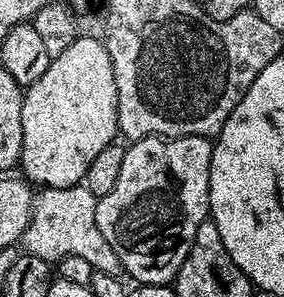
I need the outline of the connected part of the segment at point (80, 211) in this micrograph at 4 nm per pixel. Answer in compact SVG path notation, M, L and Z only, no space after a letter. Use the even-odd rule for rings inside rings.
M83 183L61 189L41 188L32 202L32 218L22 238L23 248L49 263L59 263L66 255L79 255L95 272L120 277L122 270L118 255L114 255L114 247L110 247L102 231L98 231L97 200Z

